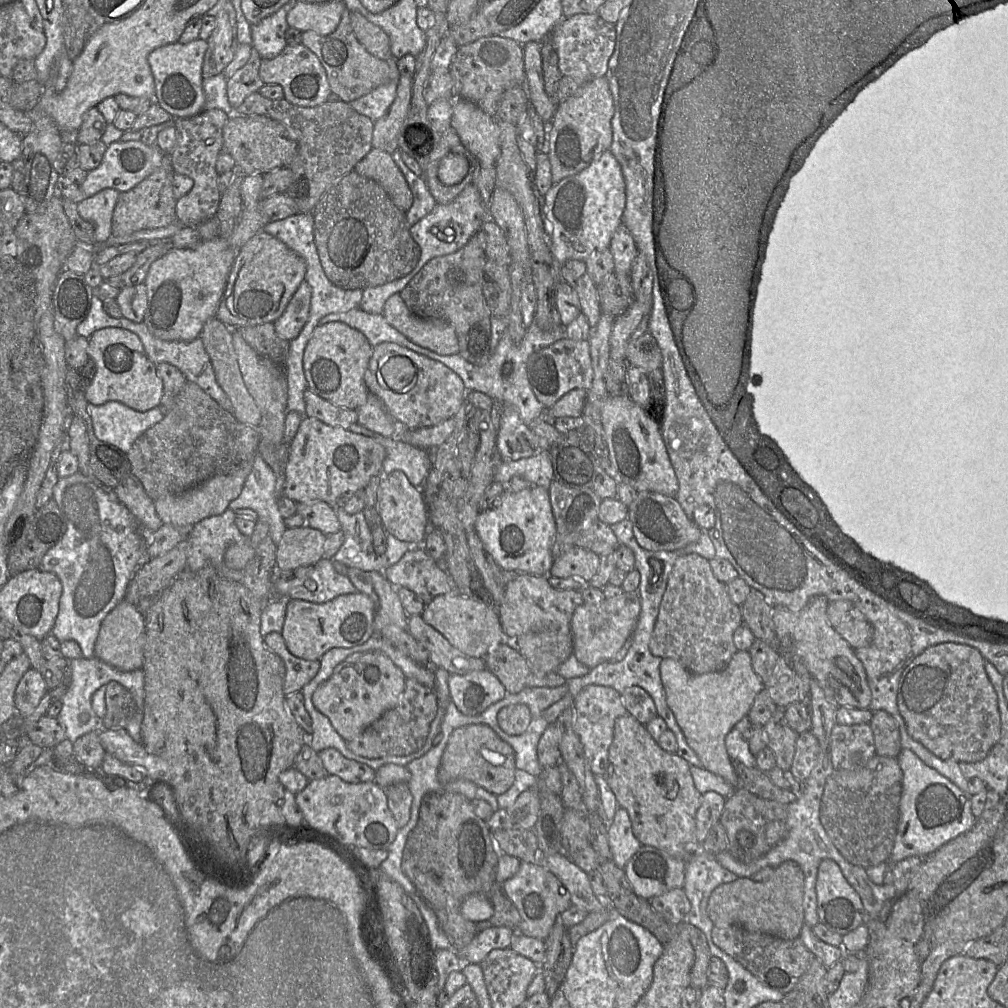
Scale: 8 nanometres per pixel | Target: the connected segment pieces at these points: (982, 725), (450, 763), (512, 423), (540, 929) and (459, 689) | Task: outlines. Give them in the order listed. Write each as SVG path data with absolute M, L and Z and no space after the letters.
M955 643L931 646L903 671L897 707L908 734L943 760L978 762L999 740L997 694L986 674L985 659L975 648Z
M475 724L457 728L452 732L440 761L437 778L442 784L467 780L477 787L499 796L513 785L515 771L515 754L512 747L489 726Z
M503 406L497 434L497 447L503 460L528 458L542 450L549 450L550 445L521 420L514 406Z
M521 862L518 872L502 884L502 890L522 918L518 932L540 940L547 938L557 916L572 905L571 896L562 882L536 863Z
M487 668L466 674L450 674L450 699L464 715L482 713L507 694L499 679Z

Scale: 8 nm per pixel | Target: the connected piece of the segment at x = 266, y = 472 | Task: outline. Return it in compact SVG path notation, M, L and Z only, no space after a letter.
M257 453L241 494L229 504L230 510L251 509L258 515L258 520L269 526L269 535L278 544L284 534L284 525L278 507L276 495L276 476L271 467Z

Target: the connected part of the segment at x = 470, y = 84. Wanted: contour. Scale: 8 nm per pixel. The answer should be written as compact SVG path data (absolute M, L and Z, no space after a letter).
M502 36L480 38L458 48L450 73L454 82L454 99L470 101L489 116L496 117L503 93L514 86L526 86L523 46Z

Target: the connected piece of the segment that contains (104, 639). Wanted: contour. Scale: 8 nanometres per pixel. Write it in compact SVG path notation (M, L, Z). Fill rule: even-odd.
M121 600L102 620L94 655L122 671L142 669L146 642L144 615L129 601Z

